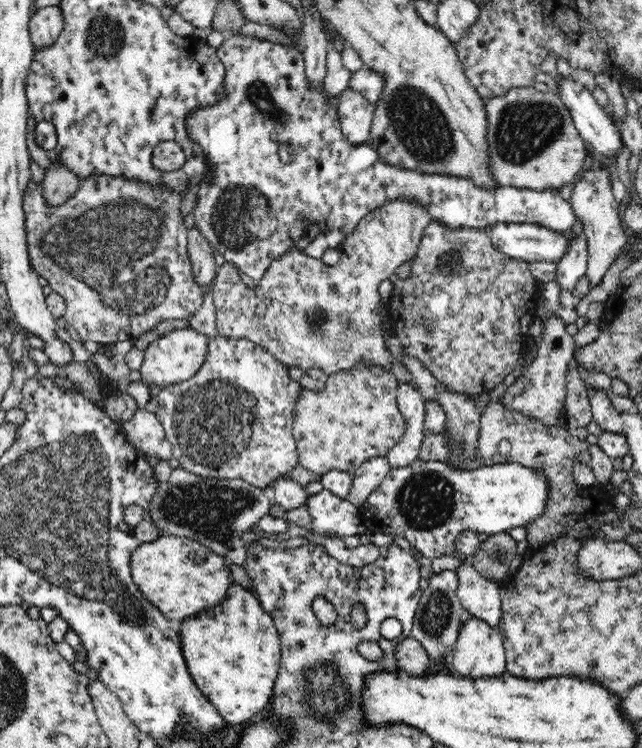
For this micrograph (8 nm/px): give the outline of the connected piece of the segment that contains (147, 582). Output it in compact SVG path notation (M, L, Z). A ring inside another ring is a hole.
M162 536L140 544L132 555L131 565L138 590L176 625L206 608L220 606L234 584L231 562L226 557L196 540L183 537Z

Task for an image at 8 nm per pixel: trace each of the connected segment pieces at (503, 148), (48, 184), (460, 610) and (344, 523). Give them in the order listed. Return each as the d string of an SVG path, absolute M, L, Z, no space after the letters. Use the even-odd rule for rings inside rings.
M533 86L509 88L503 95L485 99L483 109L486 117L487 170L496 184L534 190L560 188L563 184L573 182L582 172L584 158L590 150L556 93L540 92Z
M56 161L45 168L43 183L44 197L50 205L65 203L81 189L82 177L64 162Z
M445 570L429 578L428 588L421 594L411 636L425 648L427 656L433 658L446 658L450 656L456 646L459 628L462 626L462 616L466 611L457 597L459 578L453 570Z
M320 489L307 496L305 507L312 517L314 533L332 533L338 536L357 536L366 530L358 506L342 500L329 490Z

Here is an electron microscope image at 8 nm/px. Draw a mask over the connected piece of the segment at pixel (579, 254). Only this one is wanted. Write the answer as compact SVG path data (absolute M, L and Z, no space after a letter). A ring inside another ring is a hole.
M572 236L573 248L557 265L555 282L561 291L575 292L578 282L586 275L588 246L585 238Z

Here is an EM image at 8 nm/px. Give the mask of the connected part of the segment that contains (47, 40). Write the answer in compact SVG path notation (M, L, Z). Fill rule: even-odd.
M57 6L40 8L29 20L29 31L35 52L52 47L63 31L63 16Z

